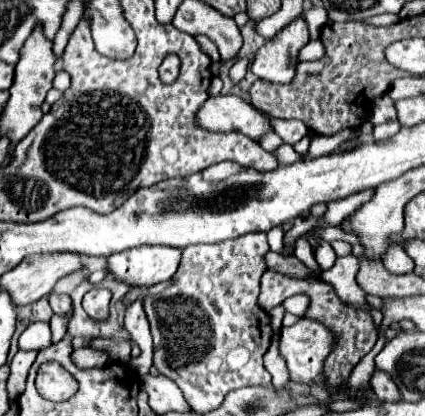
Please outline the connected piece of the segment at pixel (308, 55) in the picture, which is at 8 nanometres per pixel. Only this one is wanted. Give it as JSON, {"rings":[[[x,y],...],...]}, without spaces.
{"rings":[[[311,40],[309,44],[307,44],[307,48],[303,48],[299,53],[299,61],[314,61],[319,60],[321,56],[323,56],[323,44],[321,44],[321,40]]]}

